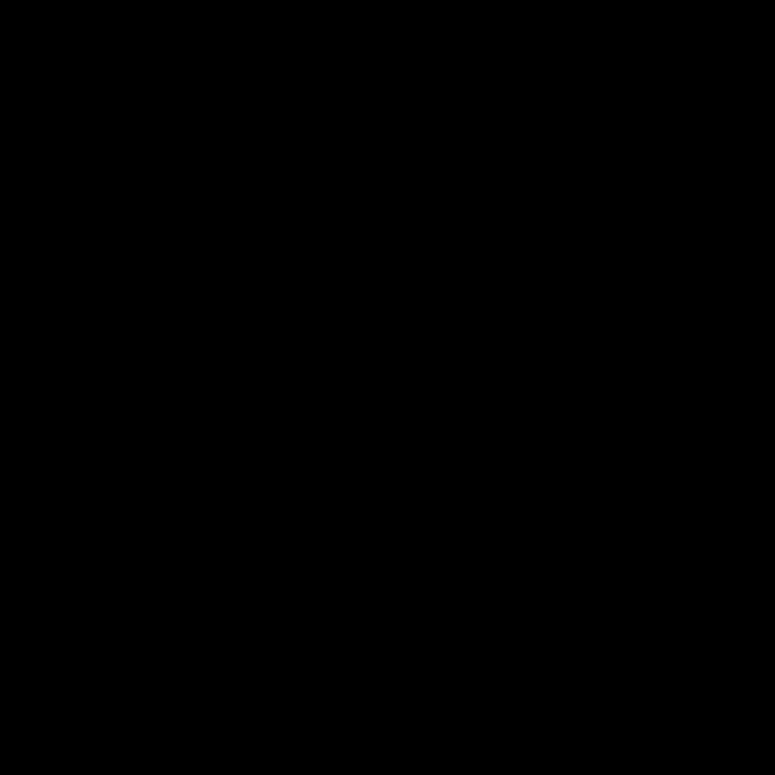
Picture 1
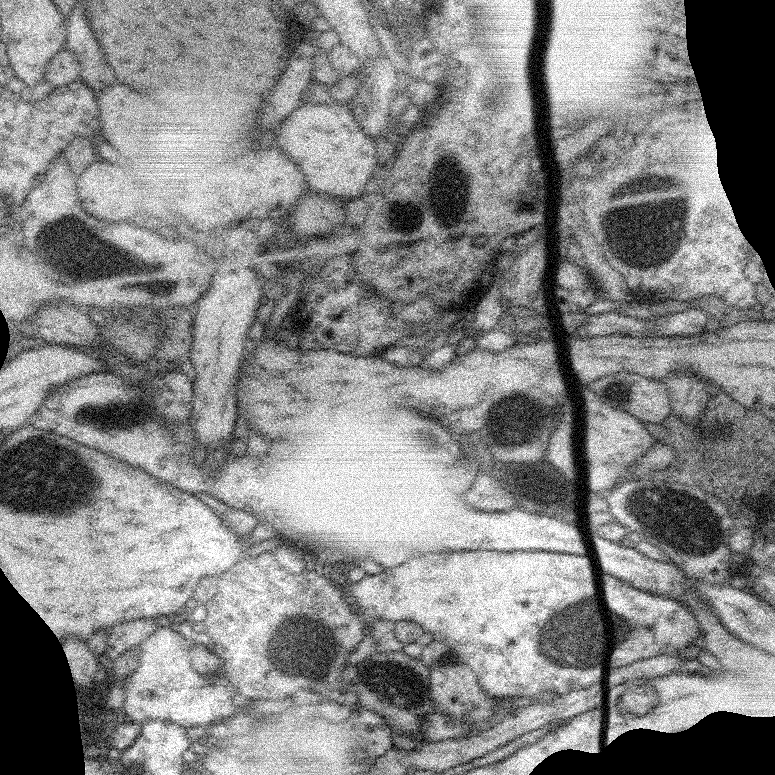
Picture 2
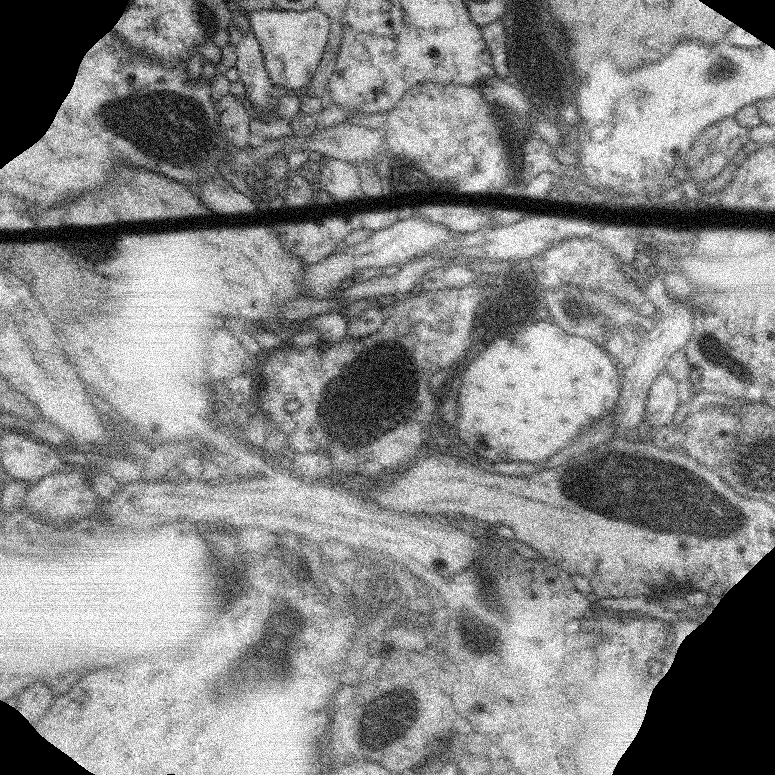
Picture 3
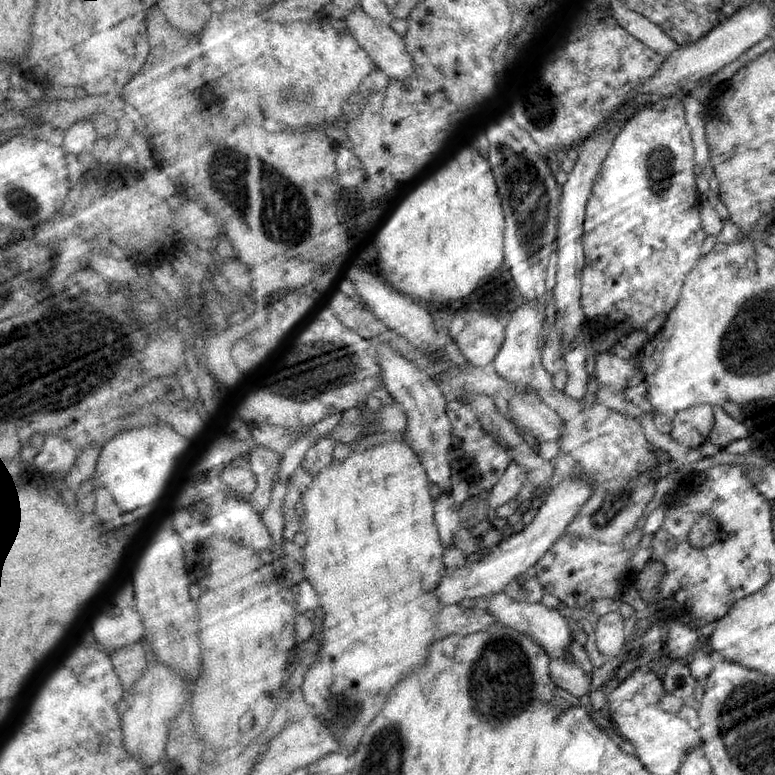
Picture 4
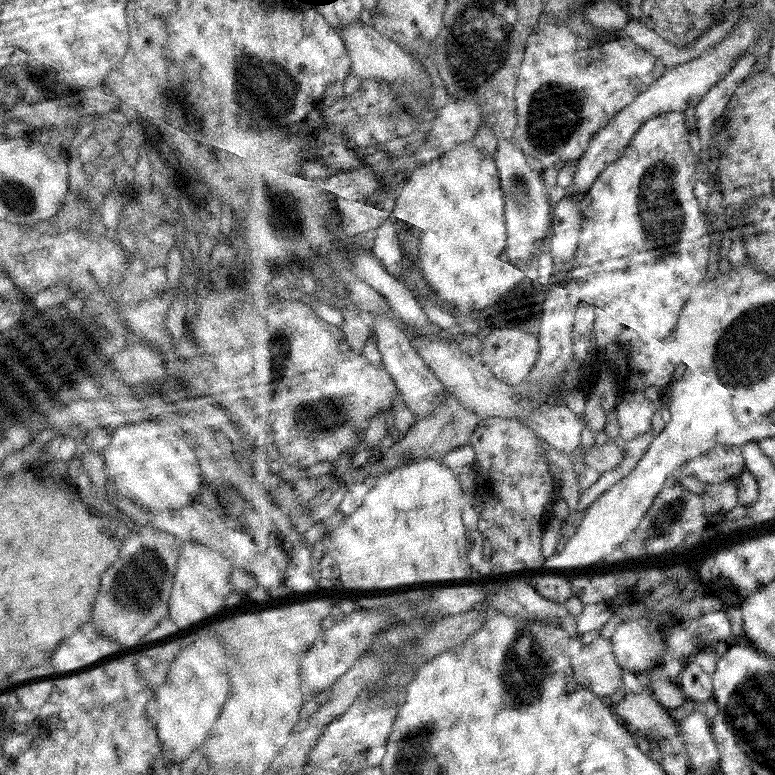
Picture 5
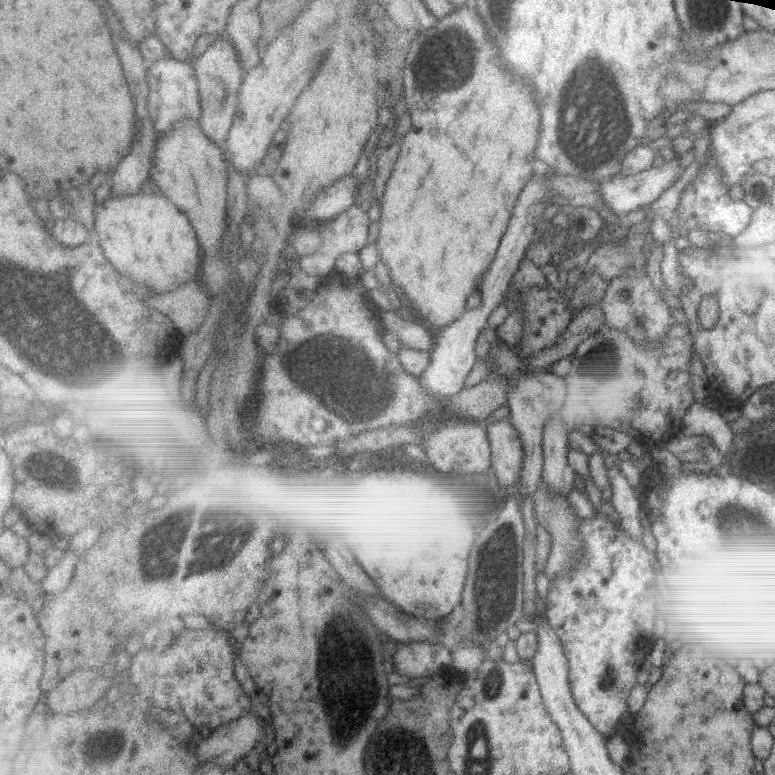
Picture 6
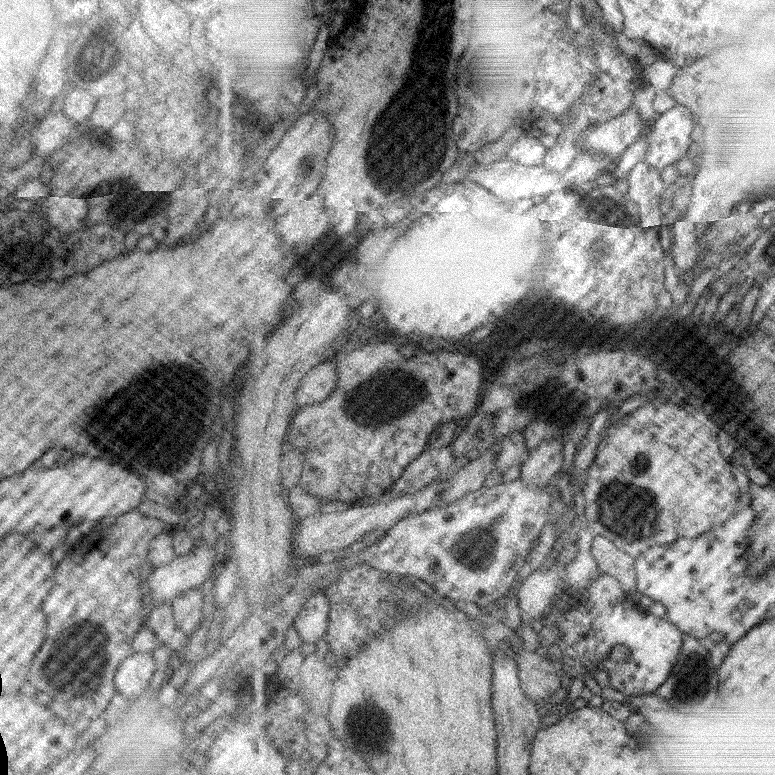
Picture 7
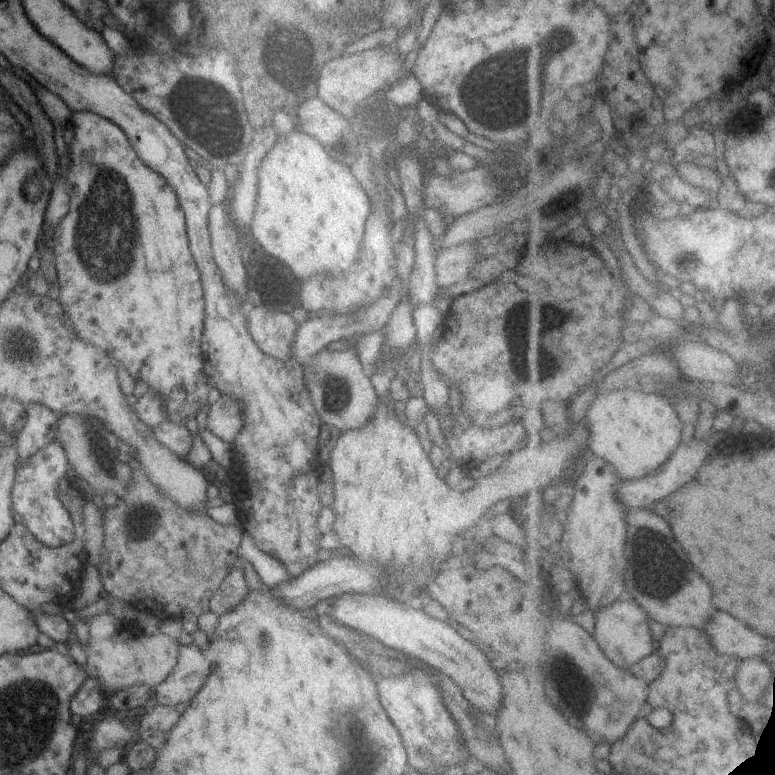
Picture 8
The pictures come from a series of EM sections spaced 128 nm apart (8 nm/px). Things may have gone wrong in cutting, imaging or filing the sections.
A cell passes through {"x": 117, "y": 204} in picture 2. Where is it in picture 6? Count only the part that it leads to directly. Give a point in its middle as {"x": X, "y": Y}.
{"x": 220, "y": 76}

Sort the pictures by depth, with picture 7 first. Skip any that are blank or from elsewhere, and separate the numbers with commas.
7, 3, 6, 4, 5, 8, 2

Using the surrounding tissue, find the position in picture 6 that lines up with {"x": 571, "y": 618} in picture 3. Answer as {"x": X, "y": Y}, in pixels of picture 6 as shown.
{"x": 208, "y": 627}

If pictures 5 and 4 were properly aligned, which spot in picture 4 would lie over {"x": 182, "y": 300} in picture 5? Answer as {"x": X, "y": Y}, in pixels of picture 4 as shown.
{"x": 181, "y": 296}

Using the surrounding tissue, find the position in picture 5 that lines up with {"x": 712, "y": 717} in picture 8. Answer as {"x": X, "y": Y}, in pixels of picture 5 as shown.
{"x": 75, "y": 714}

